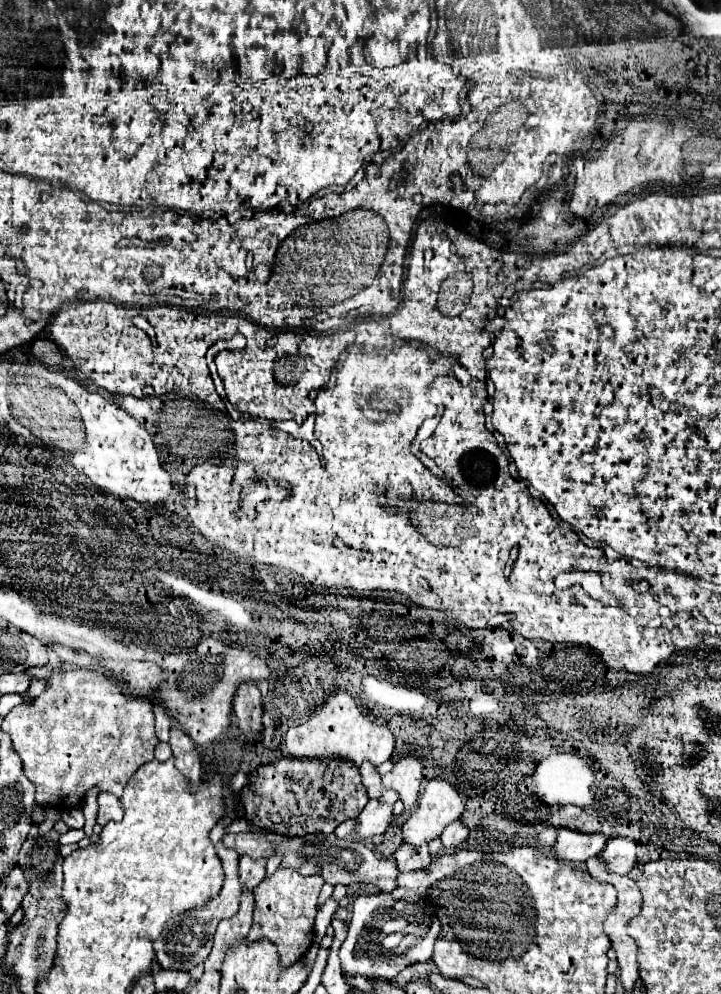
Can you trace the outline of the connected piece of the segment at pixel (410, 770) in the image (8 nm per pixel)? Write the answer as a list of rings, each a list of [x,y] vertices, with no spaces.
[[[409,753],[409,755],[401,757],[387,775],[383,775],[383,785],[393,787],[399,793],[399,797],[407,809],[415,807],[415,803],[417,803],[419,785],[423,779],[421,769],[423,769],[421,759]]]

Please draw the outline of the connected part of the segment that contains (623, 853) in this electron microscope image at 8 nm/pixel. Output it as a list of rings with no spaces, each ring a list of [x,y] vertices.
[[[615,837],[609,839],[601,859],[609,865],[611,871],[619,875],[629,875],[637,865],[637,841],[631,837]]]

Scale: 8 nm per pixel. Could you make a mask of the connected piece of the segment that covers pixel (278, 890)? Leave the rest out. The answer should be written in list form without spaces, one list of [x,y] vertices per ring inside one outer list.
[[[279,867],[271,877],[261,881],[253,893],[255,893],[255,909],[253,909],[253,927],[249,933],[249,941],[257,939],[271,939],[281,957],[281,965],[289,967],[297,961],[297,957],[303,957],[307,949],[313,943],[313,923],[317,915],[317,899],[323,887],[323,879],[319,875],[303,877],[297,871]]]

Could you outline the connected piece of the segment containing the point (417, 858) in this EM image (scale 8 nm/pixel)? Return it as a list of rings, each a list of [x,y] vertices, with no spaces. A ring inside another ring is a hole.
[[[401,843],[395,851],[395,861],[399,863],[401,871],[413,871],[413,869],[421,869],[421,867],[429,865],[431,857],[429,857],[429,851],[427,851],[425,843],[421,847]]]

